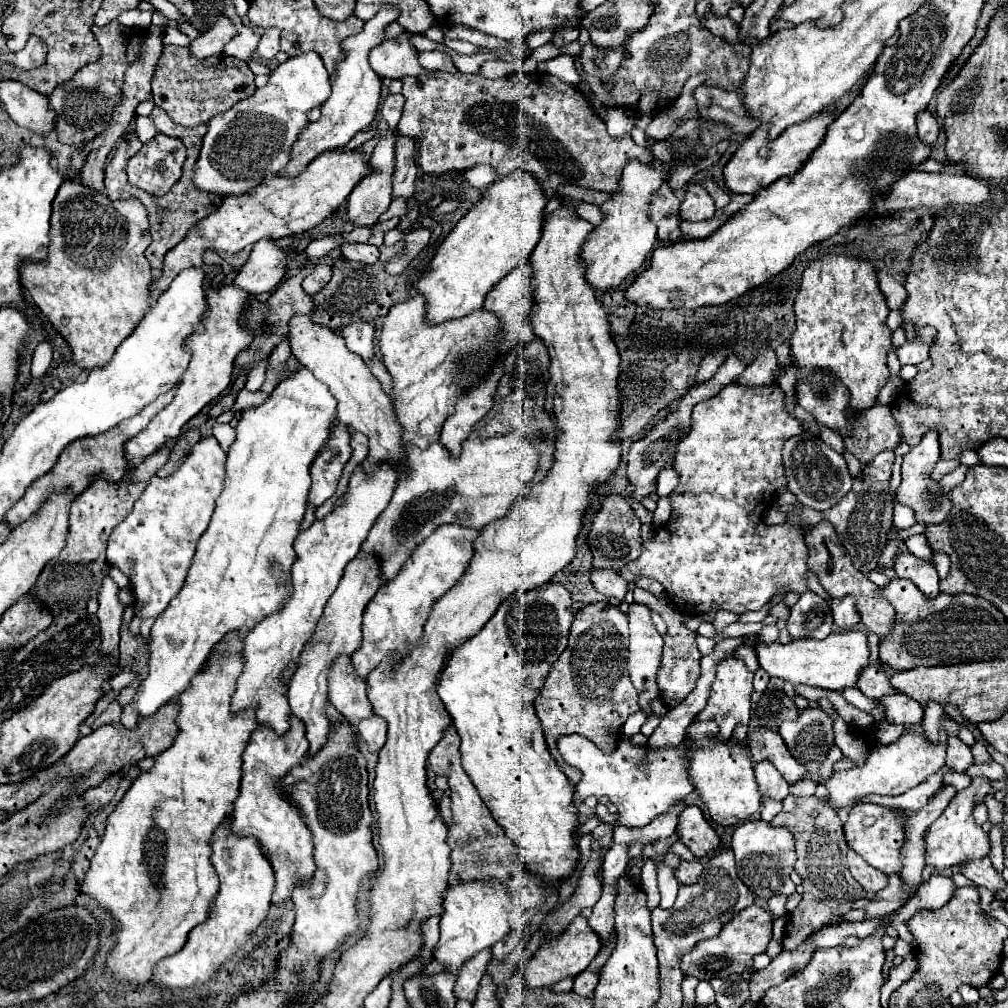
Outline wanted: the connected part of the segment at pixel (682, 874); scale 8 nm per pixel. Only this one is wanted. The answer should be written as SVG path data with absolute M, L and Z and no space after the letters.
M682 861L676 869L676 879L680 885L692 885L702 873L700 861Z

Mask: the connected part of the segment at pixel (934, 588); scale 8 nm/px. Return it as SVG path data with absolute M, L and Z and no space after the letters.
M900 553L894 559L894 571L898 577L912 581L926 597L938 595L938 573L932 563L916 559L912 553Z

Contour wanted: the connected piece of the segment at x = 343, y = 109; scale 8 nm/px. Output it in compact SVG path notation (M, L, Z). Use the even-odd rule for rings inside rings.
M384 7L364 25L362 33L352 35L342 43L342 47L346 49L346 59L336 65L336 77L332 79L332 95L322 105L322 117L316 123L308 123L302 129L302 133L298 135L298 141L292 147L292 159L280 175L298 175L306 167L306 163L316 159L320 153L344 147L358 131L364 131L372 125L380 103L382 81L368 65L368 51L382 41L384 27L392 23L396 17L398 17L398 11L394 7Z

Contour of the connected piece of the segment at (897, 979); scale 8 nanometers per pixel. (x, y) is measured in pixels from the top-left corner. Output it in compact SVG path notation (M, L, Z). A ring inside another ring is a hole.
M913 953L907 955L899 966L894 966L889 973L888 979L882 985L882 1007L888 1005L890 993L906 982L918 969L918 961Z

